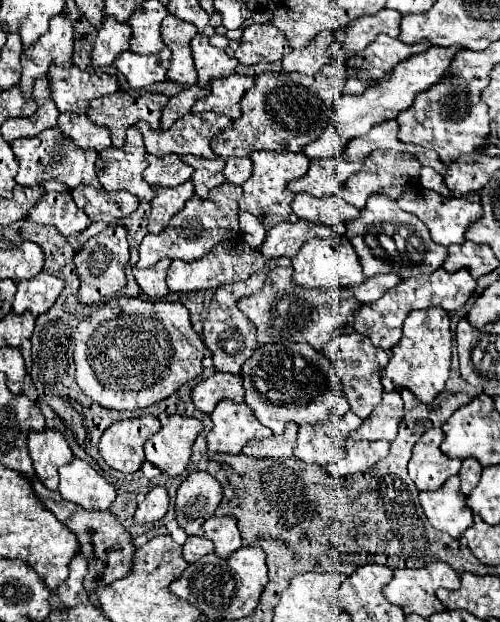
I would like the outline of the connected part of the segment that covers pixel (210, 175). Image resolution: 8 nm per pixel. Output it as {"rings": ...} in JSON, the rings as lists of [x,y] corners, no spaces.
{"rings":[[[184,155],[180,159],[184,163],[188,163],[190,167],[194,167],[192,183],[194,183],[194,191],[200,199],[206,199],[210,189],[214,189],[226,181],[224,173],[222,173],[226,159],[222,159],[222,157],[204,159],[204,157],[196,157],[196,155]]]}

